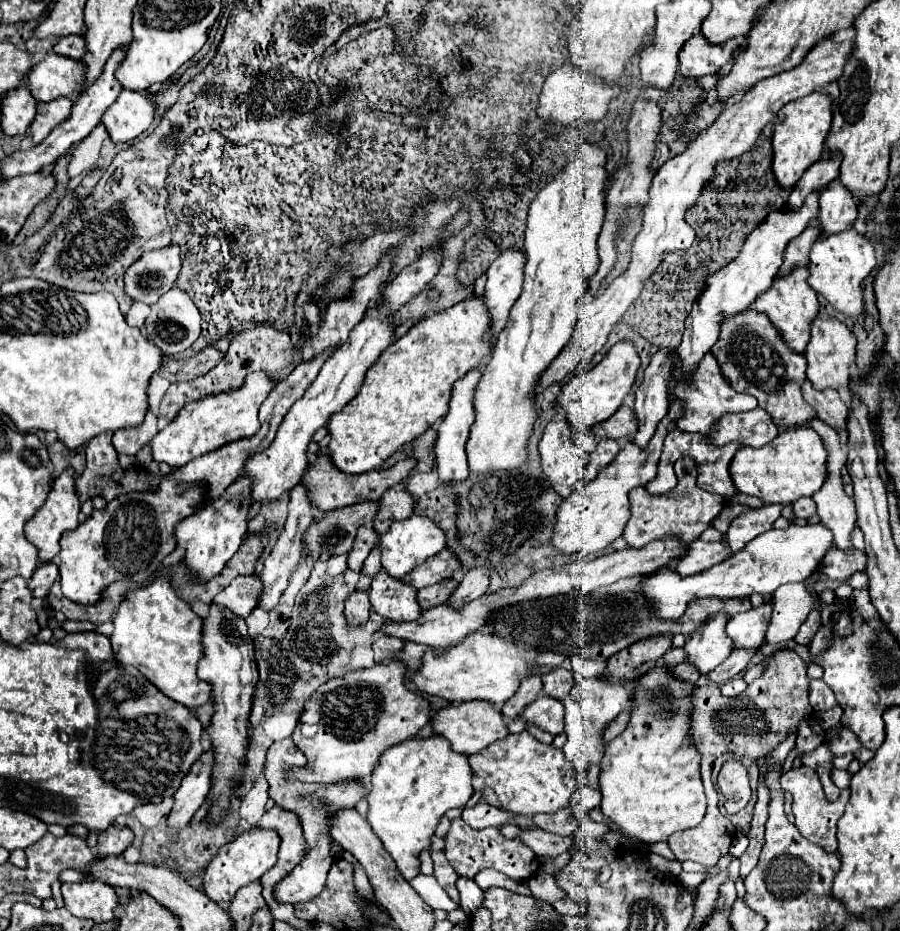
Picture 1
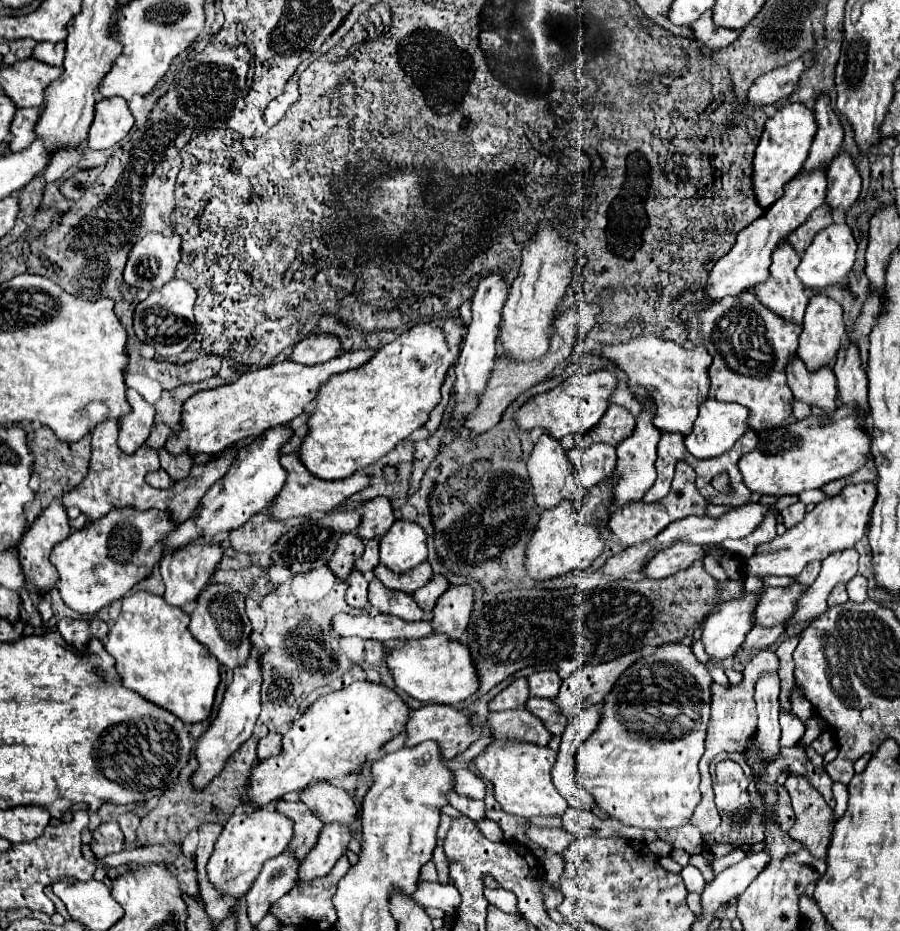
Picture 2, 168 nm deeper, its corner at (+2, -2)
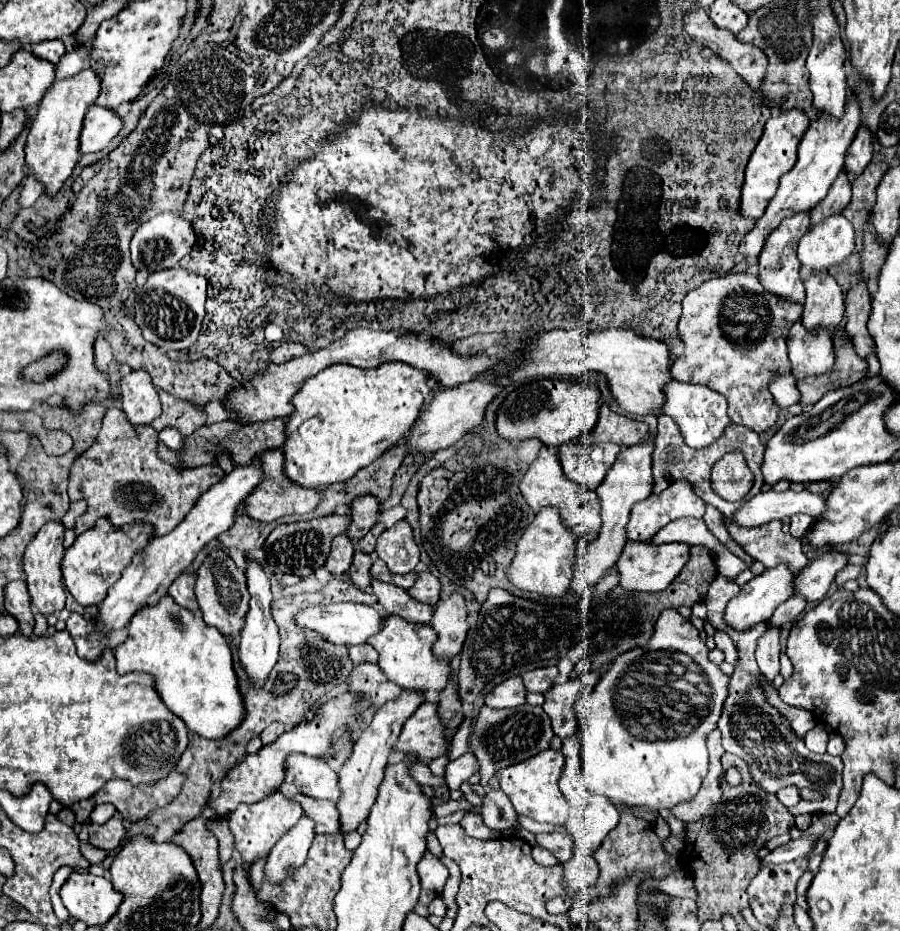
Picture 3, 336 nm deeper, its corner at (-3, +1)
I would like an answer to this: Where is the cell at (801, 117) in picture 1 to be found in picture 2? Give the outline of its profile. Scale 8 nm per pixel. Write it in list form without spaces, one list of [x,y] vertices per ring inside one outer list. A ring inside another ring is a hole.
[[[787,103],[771,119],[767,119],[753,159],[753,187],[761,207],[771,207],[779,199],[779,195],[783,195],[785,185],[801,171],[803,163],[809,157],[815,133],[815,115],[803,103]]]

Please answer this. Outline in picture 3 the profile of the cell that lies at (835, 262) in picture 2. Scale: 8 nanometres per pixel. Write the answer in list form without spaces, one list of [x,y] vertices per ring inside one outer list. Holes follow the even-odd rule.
[[[828,216],[820,224],[814,224],[798,242],[798,260],[812,268],[812,272],[822,272],[832,264],[844,262],[854,250],[854,228],[842,216]]]

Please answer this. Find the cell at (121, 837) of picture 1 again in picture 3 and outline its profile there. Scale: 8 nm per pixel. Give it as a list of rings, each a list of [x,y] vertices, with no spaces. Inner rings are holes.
[[[114,814],[106,824],[90,824],[90,842],[102,850],[114,850],[126,838],[124,820]]]

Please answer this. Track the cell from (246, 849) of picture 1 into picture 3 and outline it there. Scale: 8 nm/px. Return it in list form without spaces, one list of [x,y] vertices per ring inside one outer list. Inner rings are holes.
[[[272,790],[260,802],[240,804],[240,808],[236,808],[228,816],[228,820],[230,820],[230,830],[234,834],[234,840],[236,840],[234,844],[242,856],[242,862],[254,862],[254,860],[270,854],[276,840],[280,840],[280,836],[284,836],[284,832],[288,832],[288,828],[292,828],[292,824],[296,824],[296,820],[300,820],[300,816],[302,816],[302,806],[298,802],[286,798],[280,790]]]

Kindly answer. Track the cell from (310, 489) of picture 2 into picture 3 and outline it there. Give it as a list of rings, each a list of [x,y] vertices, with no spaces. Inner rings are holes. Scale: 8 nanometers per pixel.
[[[266,450],[262,454],[258,454],[260,460],[260,468],[262,468],[262,484],[258,484],[252,494],[244,500],[242,504],[242,512],[252,516],[254,520],[260,522],[274,522],[282,516],[288,514],[306,514],[312,512],[318,502],[320,502],[320,490],[310,490],[310,488],[300,488],[298,484],[288,482],[288,478],[284,476],[284,456],[282,450]]]

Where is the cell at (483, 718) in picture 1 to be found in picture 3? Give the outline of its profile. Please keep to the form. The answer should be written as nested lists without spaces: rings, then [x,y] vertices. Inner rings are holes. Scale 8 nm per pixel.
[[[424,702],[420,708],[404,722],[402,734],[394,744],[394,750],[414,756],[420,762],[430,762],[448,752],[450,740],[444,724],[436,716],[436,704]]]

